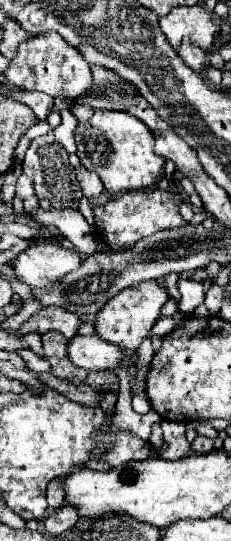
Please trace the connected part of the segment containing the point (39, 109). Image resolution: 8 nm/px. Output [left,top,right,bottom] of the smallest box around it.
[18,91,54,119]

